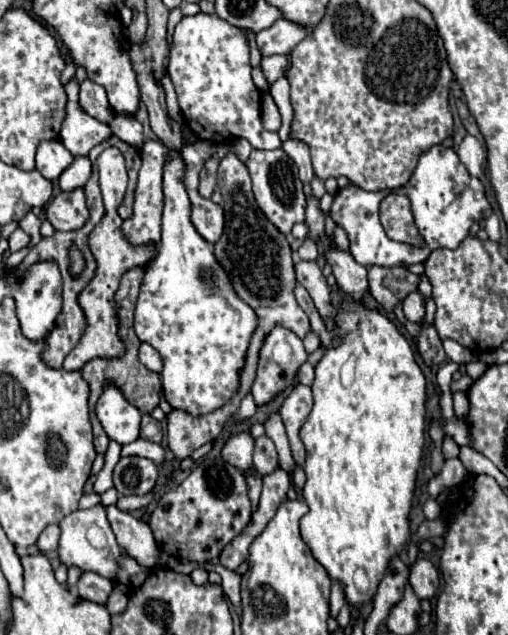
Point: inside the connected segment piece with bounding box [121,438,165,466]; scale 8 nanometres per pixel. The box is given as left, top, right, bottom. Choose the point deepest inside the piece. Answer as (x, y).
(140, 447)

